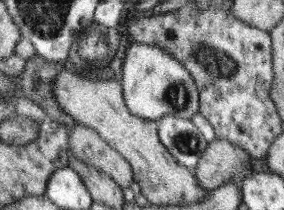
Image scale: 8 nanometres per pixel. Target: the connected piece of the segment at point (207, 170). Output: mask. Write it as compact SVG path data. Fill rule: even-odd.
M223 138L214 139L205 146L192 173L200 188L211 191L224 183L242 178L250 165L249 154L239 146Z

